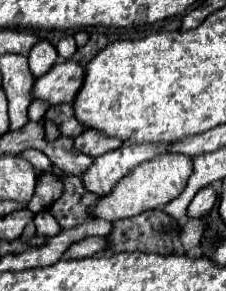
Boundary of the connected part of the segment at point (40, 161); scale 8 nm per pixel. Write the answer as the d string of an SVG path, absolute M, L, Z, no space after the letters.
M27 150L27 152L23 152L23 158L29 160L39 172L51 170L51 168L53 168L53 162L51 162L41 150Z

